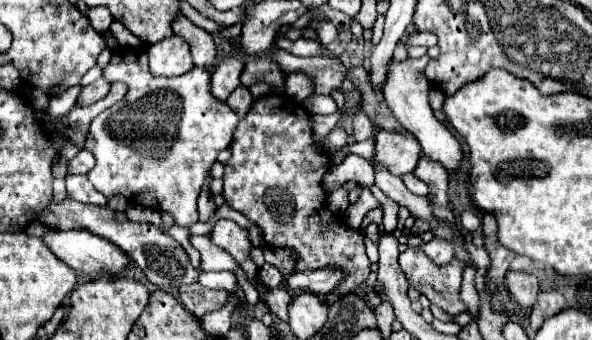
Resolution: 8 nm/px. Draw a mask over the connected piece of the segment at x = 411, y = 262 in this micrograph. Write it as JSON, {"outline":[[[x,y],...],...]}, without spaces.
{"outline":[[[415,247],[415,249],[403,251],[399,257],[399,263],[409,279],[409,285],[413,285],[419,293],[427,295],[427,299],[431,303],[439,305],[443,311],[447,311],[451,315],[459,315],[459,313],[467,311],[467,305],[461,299],[461,283],[463,283],[463,271],[465,271],[461,259],[453,259],[447,265],[435,265],[421,249]]]}

